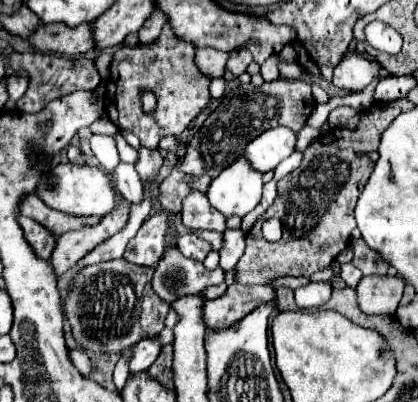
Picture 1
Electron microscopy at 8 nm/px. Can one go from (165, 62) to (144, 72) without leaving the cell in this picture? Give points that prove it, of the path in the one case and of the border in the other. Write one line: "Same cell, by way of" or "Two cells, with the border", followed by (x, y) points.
Same cell, by way of (154, 68)

